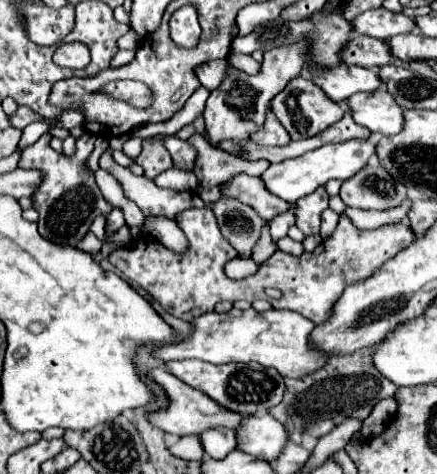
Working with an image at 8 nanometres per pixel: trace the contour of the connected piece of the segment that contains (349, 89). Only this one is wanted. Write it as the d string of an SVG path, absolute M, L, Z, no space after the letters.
M341 63L335 69L315 69L307 65L307 71L311 73L313 83L317 83L335 103L343 103L359 91L377 91L383 87L375 69Z

